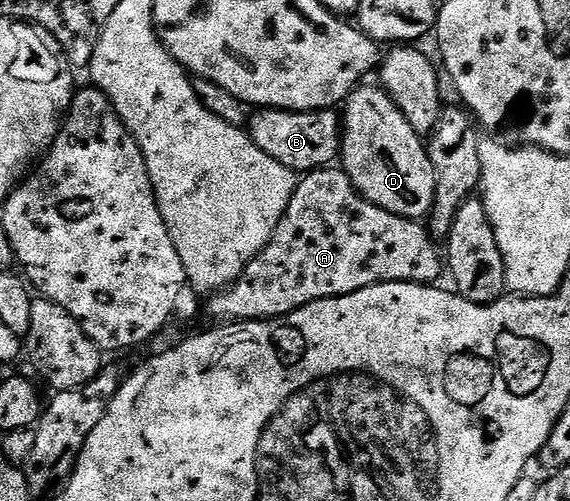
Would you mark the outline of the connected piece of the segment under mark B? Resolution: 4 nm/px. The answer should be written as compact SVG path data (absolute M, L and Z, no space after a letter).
M256 108L248 117L246 125L248 137L274 162L282 162L282 166L297 174L315 172L318 168L329 167L340 155L342 143L342 116L339 111L330 108L319 108L313 112L287 112L284 108Z

